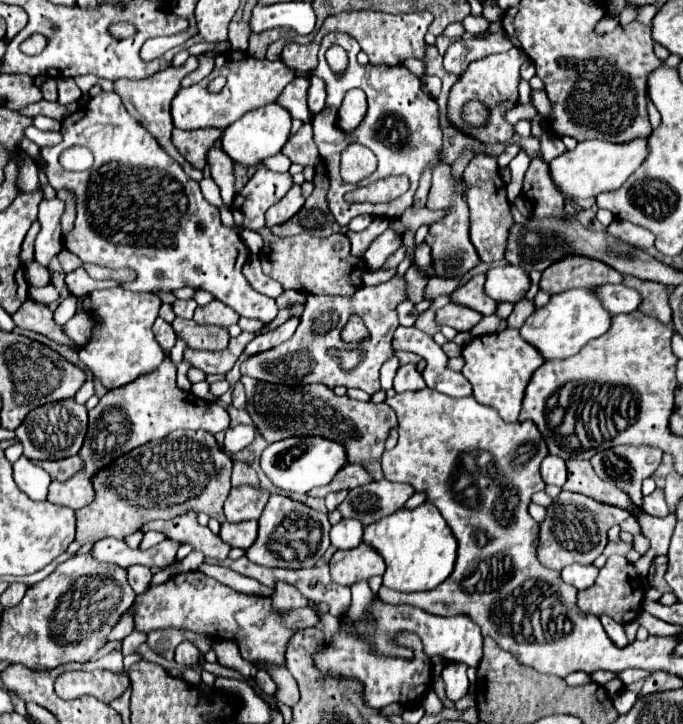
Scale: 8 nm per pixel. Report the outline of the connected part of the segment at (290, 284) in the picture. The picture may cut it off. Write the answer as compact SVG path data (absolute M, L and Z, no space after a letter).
M268 227L258 231L264 239L262 249L262 269L268 277L276 279L284 289L306 291L314 295L340 295L352 297L362 287L362 275L368 265L362 257L350 253L350 241L344 233L334 233L326 239L310 237L308 233L292 237L276 237Z

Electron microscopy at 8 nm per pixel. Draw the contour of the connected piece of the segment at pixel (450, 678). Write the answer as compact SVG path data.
M454 661L446 663L446 667L442 671L442 677L444 677L444 683L446 683L448 699L458 701L458 699L462 699L468 693L466 669L468 669L466 663L454 663Z

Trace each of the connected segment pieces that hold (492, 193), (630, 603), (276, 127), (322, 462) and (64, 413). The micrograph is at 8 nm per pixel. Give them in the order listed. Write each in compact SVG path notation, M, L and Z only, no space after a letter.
M478 155L474 157L464 177L470 181L470 193L468 193L468 205L470 205L470 229L472 229L472 245L476 247L480 259L484 263L502 261L508 247L510 229L514 227L514 219L510 213L510 203L506 197L506 183L502 181L502 175L496 167L496 157Z
M612 555L608 557L606 565L600 569L598 579L594 581L594 585L590 585L584 591L578 591L578 607L584 613L592 613L592 615L610 615L614 621L618 623L630 623L638 617L640 613L640 603L644 599L644 585L640 581L640 577L634 571L634 565L626 561L626 557L620 555Z
M270 103L262 109L256 109L254 113L248 113L246 117L234 121L230 127L226 127L226 131L222 135L222 149L232 161L236 161L244 167L252 167L252 165L262 163L264 159L280 153L280 149L284 147L284 143L288 139L288 133L290 133L290 115L280 105Z
M290 437L286 441L270 443L262 457L260 467L264 475L280 489L290 493L308 493L312 487L320 487L332 481L334 473L346 463L342 445L334 445L322 437Z
M74 399L58 401L58 403L48 403L42 405L26 415L22 425L16 429L16 435L20 443L24 445L24 455L28 459L66 459L72 457L80 451L84 435L88 427L88 417L86 417L86 407L78 405Z

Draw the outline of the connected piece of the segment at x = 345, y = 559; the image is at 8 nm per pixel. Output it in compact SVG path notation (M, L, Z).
M358 545L348 551L336 551L330 559L330 575L338 585L354 585L384 573L384 561L368 545Z

